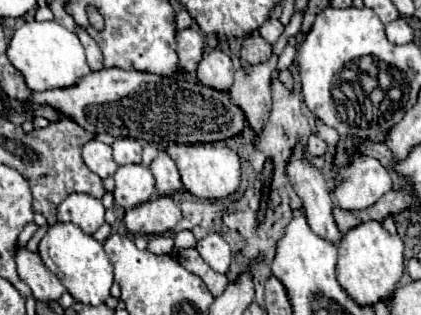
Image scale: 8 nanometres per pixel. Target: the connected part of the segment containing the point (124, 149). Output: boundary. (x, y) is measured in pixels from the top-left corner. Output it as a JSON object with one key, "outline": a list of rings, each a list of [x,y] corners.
{"outline":[[[116,138],[116,142],[112,144],[114,150],[114,160],[122,166],[122,164],[140,164],[142,158],[142,146],[138,140],[134,138]]]}

